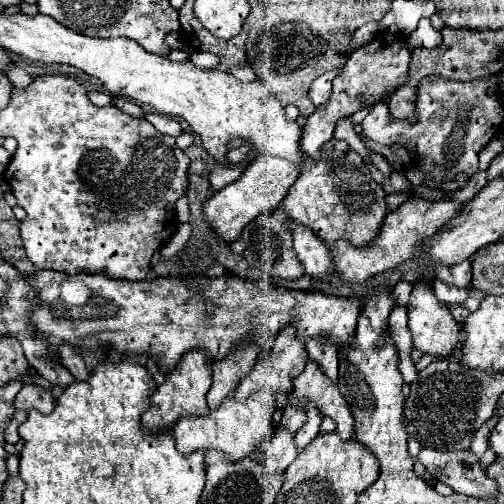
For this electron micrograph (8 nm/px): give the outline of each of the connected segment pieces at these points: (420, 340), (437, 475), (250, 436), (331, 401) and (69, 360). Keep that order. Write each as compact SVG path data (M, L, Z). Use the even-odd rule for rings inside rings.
M418 281L414 285L414 291L410 295L408 303L408 329L412 333L412 347L418 349L422 355L432 355L438 359L446 359L454 353L458 347L458 335L462 329L462 323L458 323L446 305L436 299L432 287L426 281Z
M425 447L418 453L418 461L434 479L446 483L456 493L472 497L492 497L498 493L496 481L482 471L478 457L470 449L436 451Z
M256 393L244 403L236 401L232 395L224 403L210 411L208 417L184 417L174 425L174 441L180 455L194 451L218 449L228 461L240 461L252 451L266 445L272 437L272 413L276 411L276 399L272 393Z
M308 361L300 377L294 379L294 393L312 403L324 417L336 421L336 433L342 441L350 441L354 437L354 419L350 407L340 395L338 387L316 367L316 363Z
M62 345L62 347L60 347L60 359L62 359L64 367L66 367L78 381L86 381L86 379L90 377L90 373L86 371L86 365L84 365L84 361L82 361L82 357L76 355L70 345Z

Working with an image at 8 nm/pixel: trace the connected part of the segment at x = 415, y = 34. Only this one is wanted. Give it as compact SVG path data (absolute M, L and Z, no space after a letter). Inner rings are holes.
M422 18L418 27L412 33L406 35L405 44L408 49L425 47L432 49L442 43L441 31L436 30L430 23L429 18Z

